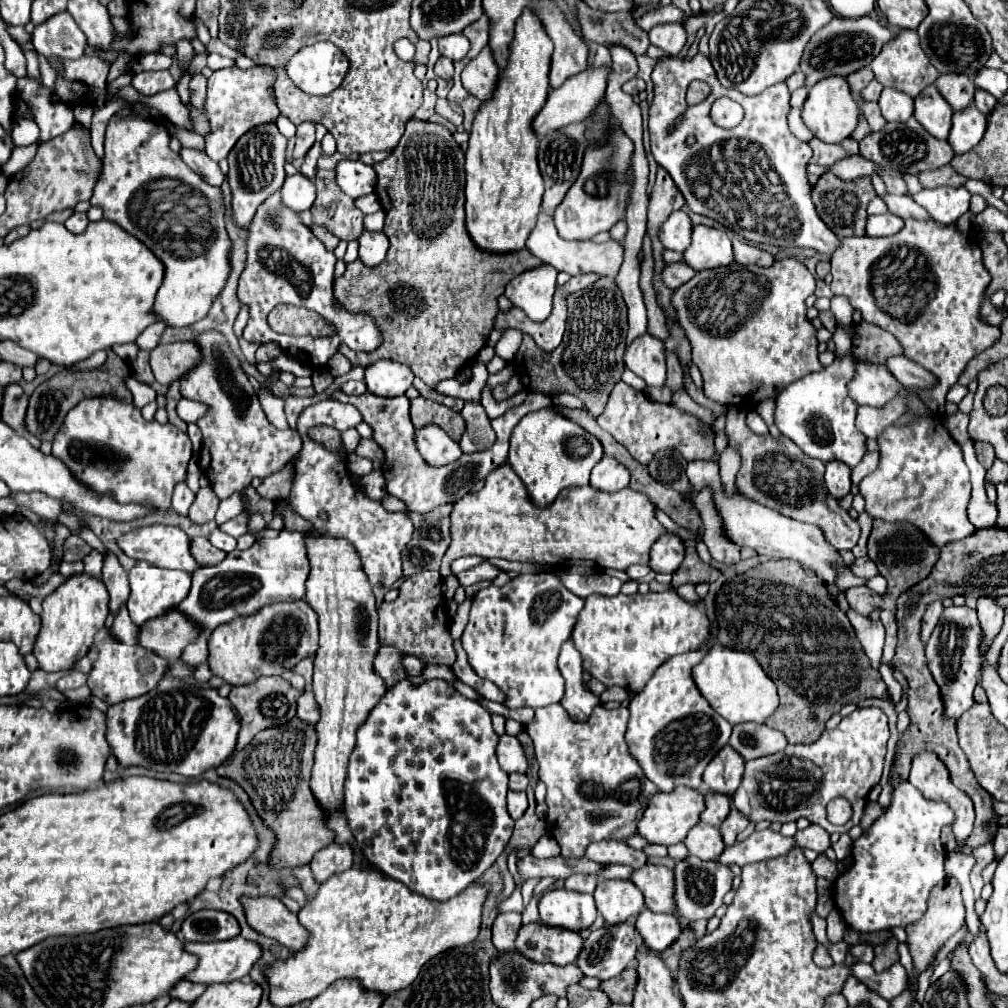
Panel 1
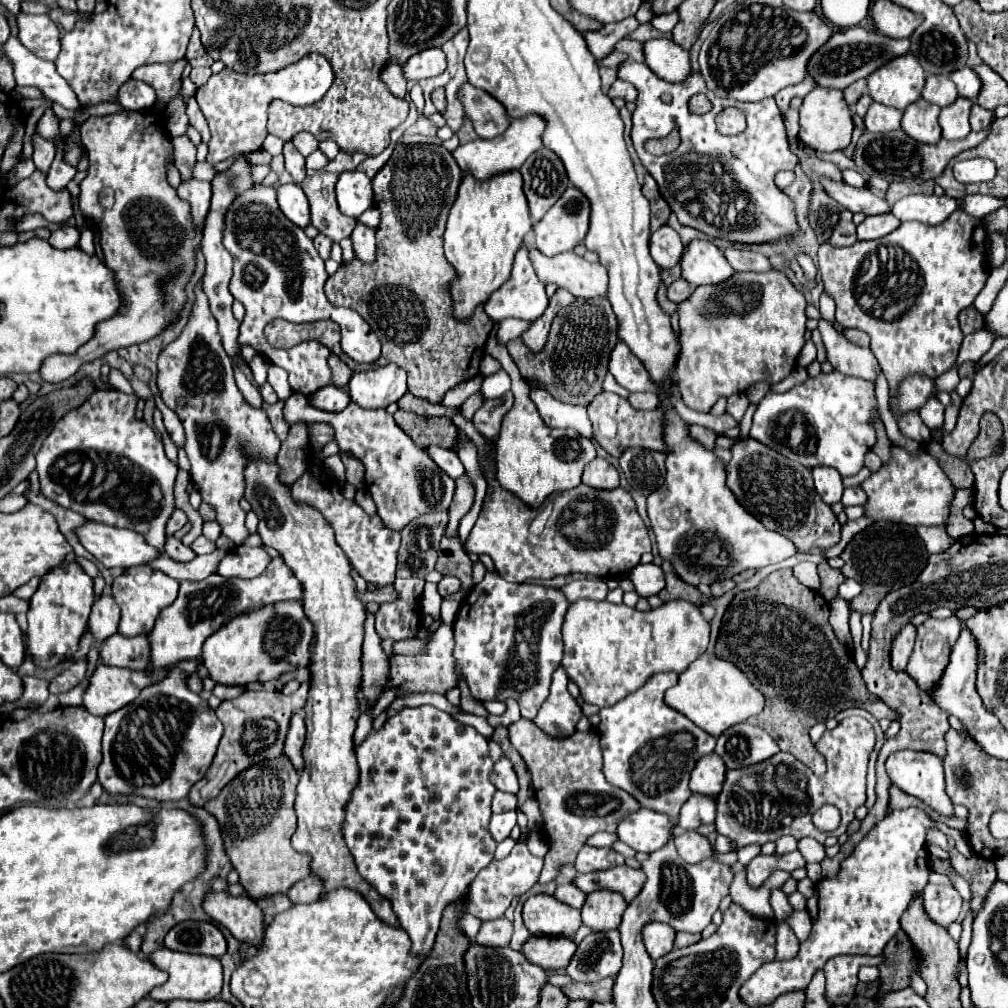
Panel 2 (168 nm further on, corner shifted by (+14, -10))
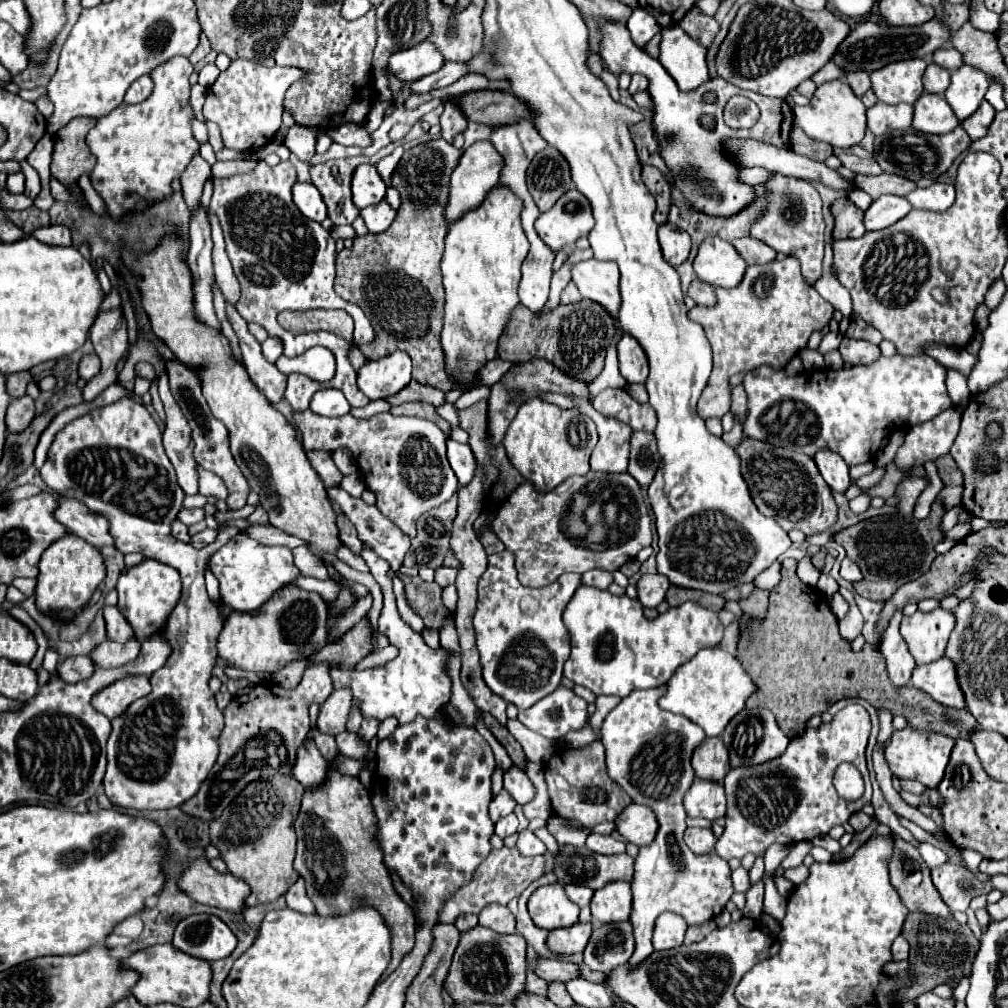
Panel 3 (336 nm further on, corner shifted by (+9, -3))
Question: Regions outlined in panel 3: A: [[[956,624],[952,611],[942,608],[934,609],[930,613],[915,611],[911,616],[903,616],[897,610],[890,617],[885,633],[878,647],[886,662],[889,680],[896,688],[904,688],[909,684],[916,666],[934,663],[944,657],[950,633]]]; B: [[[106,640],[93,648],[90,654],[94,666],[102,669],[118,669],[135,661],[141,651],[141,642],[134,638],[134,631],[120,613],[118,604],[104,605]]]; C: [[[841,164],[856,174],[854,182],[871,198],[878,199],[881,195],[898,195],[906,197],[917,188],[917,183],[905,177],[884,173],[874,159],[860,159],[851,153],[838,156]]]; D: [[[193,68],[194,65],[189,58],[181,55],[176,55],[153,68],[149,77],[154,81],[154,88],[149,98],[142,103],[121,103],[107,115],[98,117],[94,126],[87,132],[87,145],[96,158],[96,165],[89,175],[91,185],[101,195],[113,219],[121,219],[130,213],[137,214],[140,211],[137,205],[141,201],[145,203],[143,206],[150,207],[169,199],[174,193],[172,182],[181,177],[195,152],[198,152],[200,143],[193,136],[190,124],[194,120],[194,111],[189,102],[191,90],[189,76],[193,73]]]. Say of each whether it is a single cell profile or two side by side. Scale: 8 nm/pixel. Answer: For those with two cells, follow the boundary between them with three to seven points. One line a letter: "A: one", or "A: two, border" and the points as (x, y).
A: two, border (903, 616), (899, 623), (900, 635), (905, 641), (916, 665)
B: two, border (133, 638), (123, 642), (106, 640)
C: two, border (883, 172), (875, 175), (856, 174)
D: one

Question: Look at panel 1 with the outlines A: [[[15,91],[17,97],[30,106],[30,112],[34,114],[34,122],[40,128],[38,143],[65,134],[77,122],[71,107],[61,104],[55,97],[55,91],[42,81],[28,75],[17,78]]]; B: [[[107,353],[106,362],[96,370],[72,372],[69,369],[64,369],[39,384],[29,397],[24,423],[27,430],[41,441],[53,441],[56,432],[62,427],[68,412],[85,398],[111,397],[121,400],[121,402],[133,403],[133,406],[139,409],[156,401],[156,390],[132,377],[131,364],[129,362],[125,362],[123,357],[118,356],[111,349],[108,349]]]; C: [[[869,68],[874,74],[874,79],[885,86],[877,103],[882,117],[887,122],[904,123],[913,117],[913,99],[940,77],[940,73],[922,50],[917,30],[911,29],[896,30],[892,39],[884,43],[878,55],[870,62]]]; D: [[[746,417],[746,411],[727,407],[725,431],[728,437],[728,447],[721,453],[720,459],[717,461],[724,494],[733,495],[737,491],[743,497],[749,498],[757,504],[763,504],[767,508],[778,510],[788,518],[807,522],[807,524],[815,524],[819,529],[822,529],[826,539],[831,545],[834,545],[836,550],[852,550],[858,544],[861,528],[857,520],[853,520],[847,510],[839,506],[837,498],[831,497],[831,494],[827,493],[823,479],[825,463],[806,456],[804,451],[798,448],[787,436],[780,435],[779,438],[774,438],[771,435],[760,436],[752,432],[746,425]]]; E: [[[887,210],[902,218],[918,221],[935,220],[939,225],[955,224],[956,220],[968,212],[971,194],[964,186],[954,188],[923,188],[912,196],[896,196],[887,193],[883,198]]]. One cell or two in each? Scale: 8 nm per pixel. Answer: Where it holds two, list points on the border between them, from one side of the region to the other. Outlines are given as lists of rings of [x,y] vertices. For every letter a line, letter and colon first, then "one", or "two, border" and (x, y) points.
A: one
B: two, border (131, 377), (125, 381), (125, 386), (129, 390), (133, 402)
C: two, border (885, 87), (894, 87), (907, 93), (912, 99)
D: two, border (728, 447), (732, 447), (740, 456), (740, 465), (734, 480), (737, 490)
E: two, border (911, 196), (921, 207), (931, 218)

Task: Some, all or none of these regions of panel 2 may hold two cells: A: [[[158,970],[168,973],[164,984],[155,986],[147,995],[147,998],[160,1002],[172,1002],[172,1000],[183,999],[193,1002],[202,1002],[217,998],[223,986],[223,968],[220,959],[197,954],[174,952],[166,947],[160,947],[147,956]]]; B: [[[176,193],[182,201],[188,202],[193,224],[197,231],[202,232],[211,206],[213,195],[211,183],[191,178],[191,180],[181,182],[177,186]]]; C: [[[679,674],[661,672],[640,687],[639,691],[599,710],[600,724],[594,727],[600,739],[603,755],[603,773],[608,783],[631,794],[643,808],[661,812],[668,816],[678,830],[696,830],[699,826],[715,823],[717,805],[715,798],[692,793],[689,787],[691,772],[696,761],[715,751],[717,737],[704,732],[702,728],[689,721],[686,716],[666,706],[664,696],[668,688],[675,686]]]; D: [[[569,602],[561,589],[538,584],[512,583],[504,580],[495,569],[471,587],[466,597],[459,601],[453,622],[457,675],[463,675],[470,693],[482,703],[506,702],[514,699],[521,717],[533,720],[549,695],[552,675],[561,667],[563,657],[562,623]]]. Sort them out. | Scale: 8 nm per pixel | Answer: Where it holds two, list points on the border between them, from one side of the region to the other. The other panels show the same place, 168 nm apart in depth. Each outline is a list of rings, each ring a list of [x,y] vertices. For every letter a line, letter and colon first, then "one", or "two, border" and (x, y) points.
A: one
B: one
C: two, border (693, 793), (681, 805), (676, 821), (677, 825)
D: one

